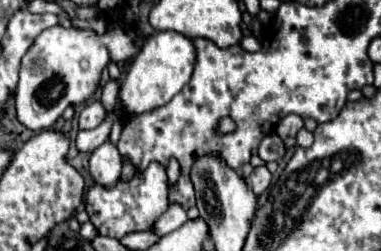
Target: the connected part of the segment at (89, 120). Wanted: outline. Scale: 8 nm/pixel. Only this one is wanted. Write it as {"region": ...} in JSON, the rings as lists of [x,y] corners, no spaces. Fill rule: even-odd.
{"region":[[[95,100],[91,104],[85,106],[85,110],[79,114],[79,128],[89,130],[89,128],[97,128],[103,120],[105,120],[105,106],[101,104],[101,100]]]}

